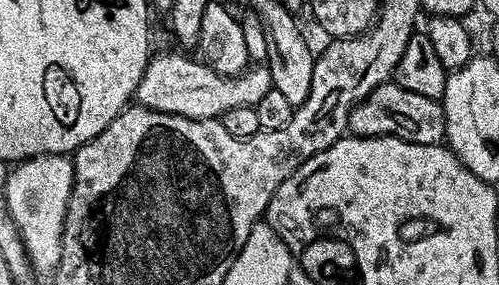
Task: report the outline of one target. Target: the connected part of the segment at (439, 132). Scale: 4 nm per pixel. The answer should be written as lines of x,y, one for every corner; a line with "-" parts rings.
389,79
374,87
368,97
349,111
346,129
354,137
397,137
410,143
438,145
444,141
446,115
440,101
426,99
426,95
418,95
418,91
406,91
406,87

